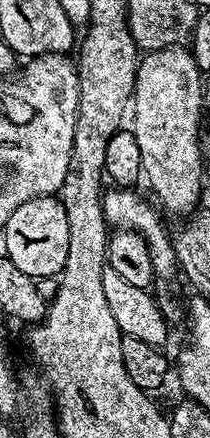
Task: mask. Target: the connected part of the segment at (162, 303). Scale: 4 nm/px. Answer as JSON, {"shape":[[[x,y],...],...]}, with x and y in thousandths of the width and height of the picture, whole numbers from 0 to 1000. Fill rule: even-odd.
{"shape":[[[538,427],[524,434],[524,441],[514,434],[490,450],[500,502],[524,516],[571,518],[581,525],[633,525],[690,541],[690,550],[714,568],[719,600],[733,603],[748,696],[810,744],[843,747],[857,733],[867,740],[886,731],[890,705],[871,687],[862,696],[857,683],[824,678],[824,651],[805,644],[852,632],[852,607],[843,603],[843,584],[824,571],[810,525],[786,525],[786,514],[767,507],[771,489],[743,475],[729,479],[662,443],[633,441],[652,436],[614,427]]]}

